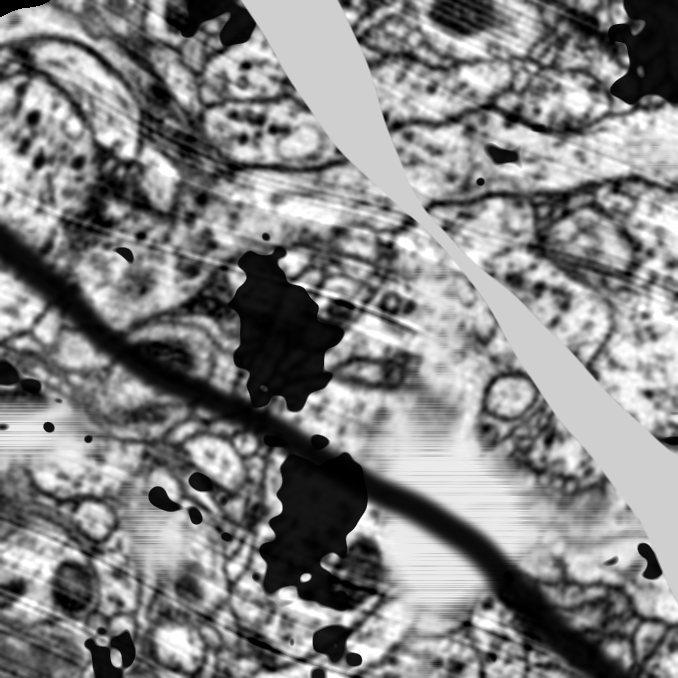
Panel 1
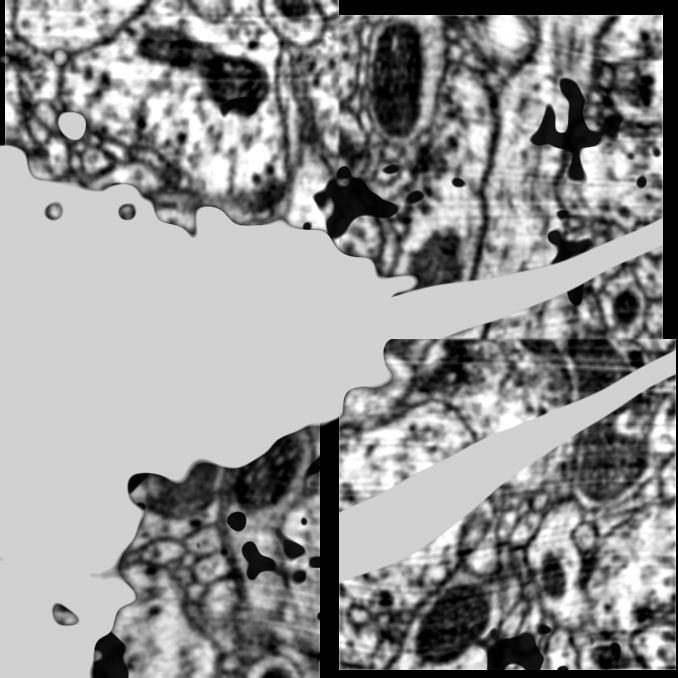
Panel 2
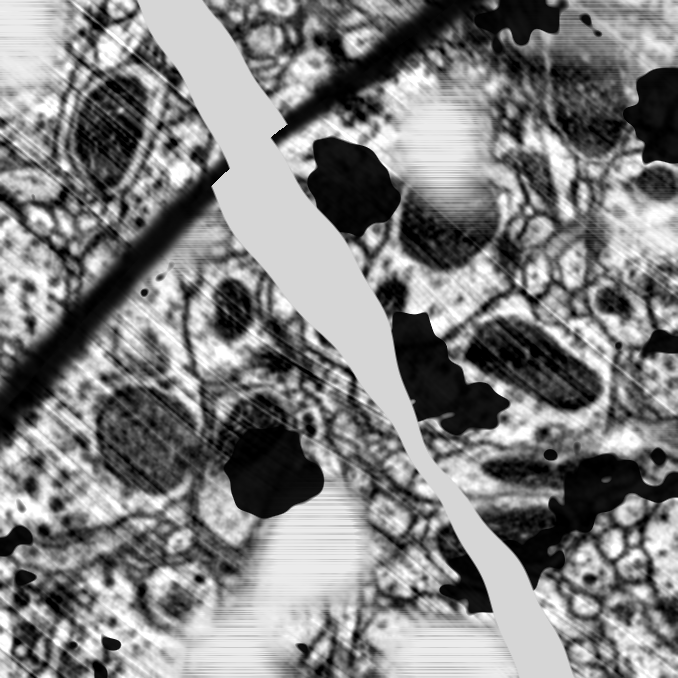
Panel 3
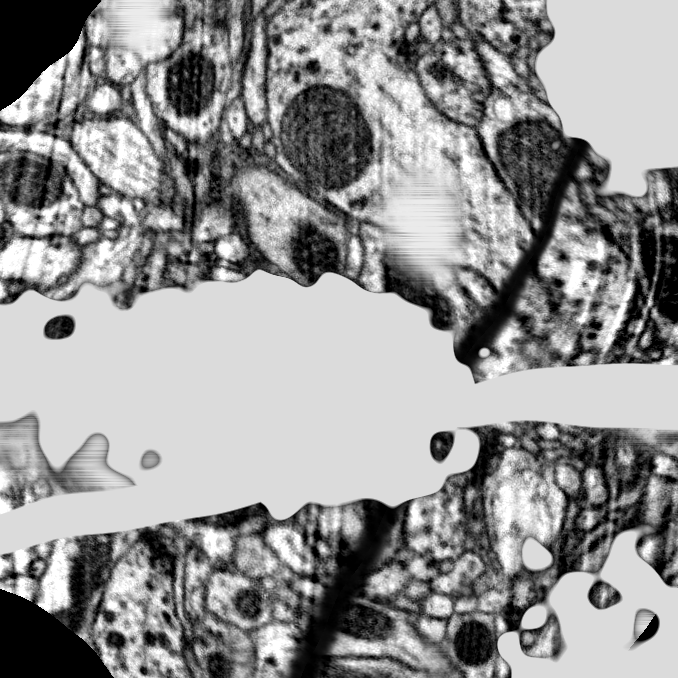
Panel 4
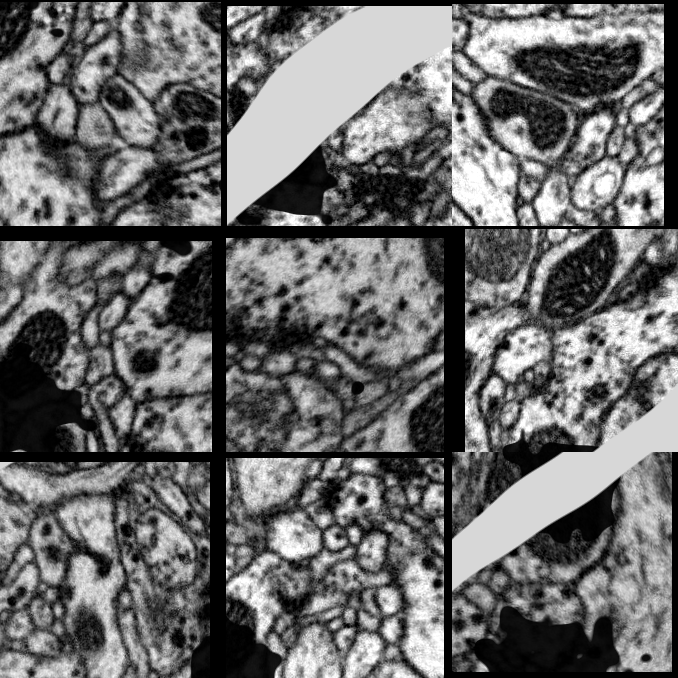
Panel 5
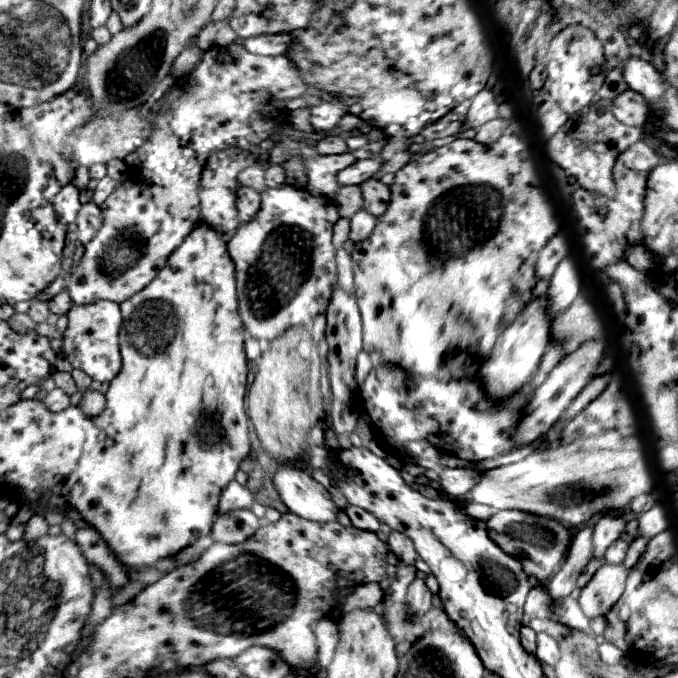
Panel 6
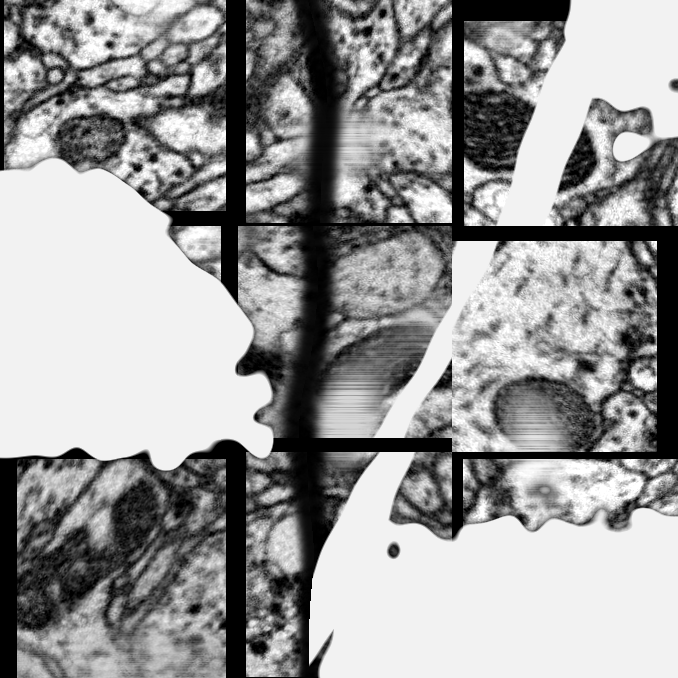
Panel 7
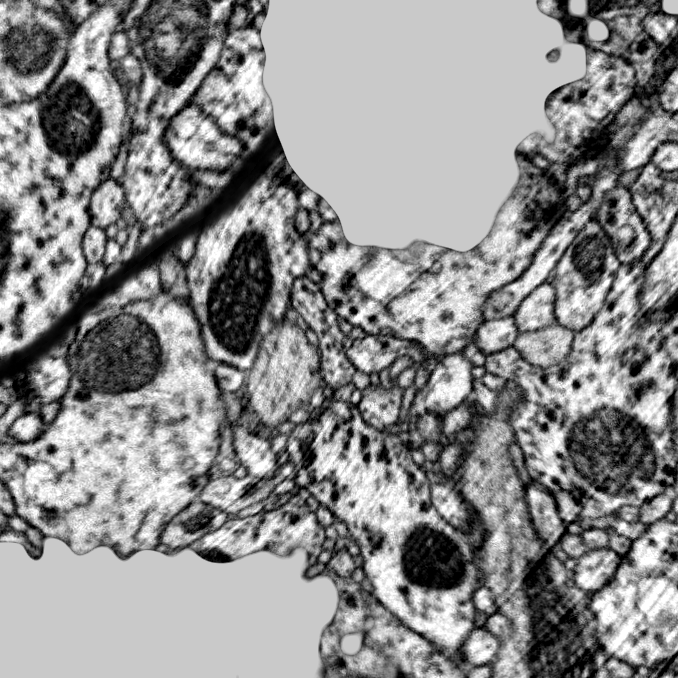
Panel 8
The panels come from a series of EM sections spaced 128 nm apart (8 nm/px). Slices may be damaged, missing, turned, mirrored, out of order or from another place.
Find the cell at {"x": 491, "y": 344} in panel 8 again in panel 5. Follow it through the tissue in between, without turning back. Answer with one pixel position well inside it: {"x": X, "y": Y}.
{"x": 101, "y": 63}

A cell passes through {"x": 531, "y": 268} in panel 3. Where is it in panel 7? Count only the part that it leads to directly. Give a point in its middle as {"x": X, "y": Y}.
{"x": 200, "y": 238}

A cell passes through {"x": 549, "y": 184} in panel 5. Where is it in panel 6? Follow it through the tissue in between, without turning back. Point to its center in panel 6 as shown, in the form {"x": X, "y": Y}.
{"x": 565, "y": 582}

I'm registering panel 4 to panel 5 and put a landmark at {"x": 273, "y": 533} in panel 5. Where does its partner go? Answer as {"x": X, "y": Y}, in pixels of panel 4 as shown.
{"x": 238, "y": 196}

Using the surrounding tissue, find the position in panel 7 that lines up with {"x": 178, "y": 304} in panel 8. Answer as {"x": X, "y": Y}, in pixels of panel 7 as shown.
{"x": 456, "y": 422}

